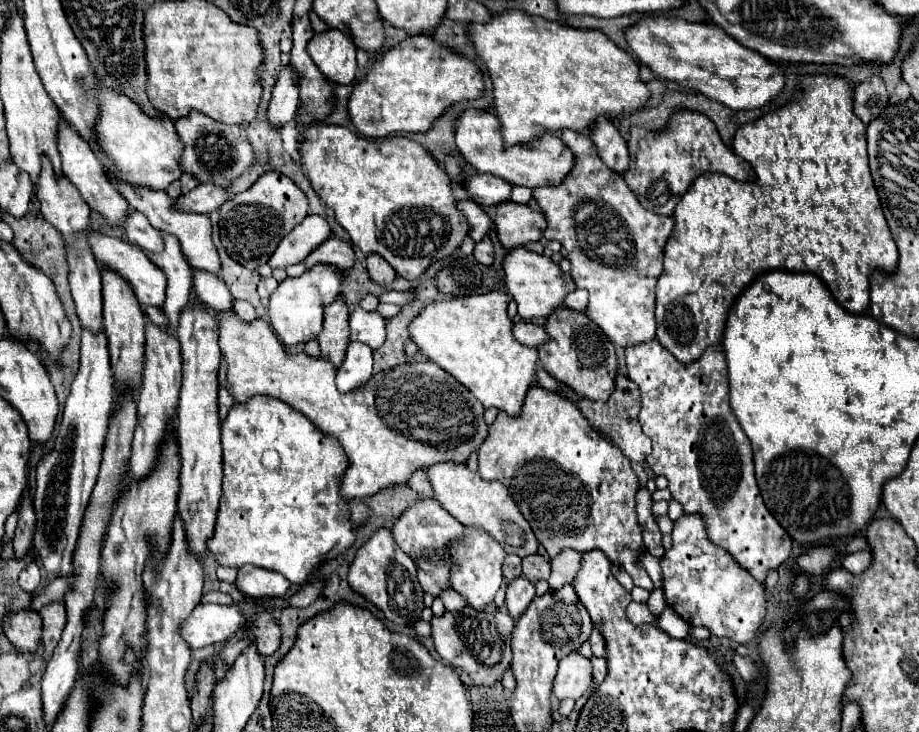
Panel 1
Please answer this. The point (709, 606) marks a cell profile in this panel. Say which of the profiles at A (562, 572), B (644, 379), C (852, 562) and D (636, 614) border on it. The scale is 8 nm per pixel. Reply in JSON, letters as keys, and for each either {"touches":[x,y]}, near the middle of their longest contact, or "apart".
{"A":"apart","B":{"touches":[724,547]},"C":"apart","D":"apart"}

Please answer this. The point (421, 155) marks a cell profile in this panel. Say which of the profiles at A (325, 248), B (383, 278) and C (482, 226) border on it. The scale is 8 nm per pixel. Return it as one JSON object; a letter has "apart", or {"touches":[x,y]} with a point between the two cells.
{"A":{"touches":[354,247]},"B":{"touches":[383,259]},"C":{"touches":[463,216]}}

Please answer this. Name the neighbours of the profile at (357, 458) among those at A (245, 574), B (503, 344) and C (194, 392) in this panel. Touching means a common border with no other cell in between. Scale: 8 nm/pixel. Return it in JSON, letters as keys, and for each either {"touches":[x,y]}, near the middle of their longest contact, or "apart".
{"A":"apart","B":{"touches":[456,380]},"C":{"touches":[218,345]}}

